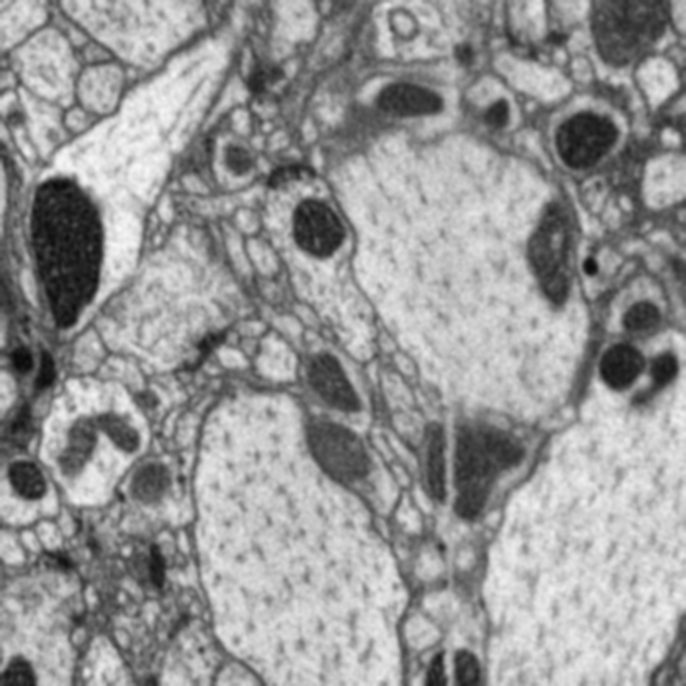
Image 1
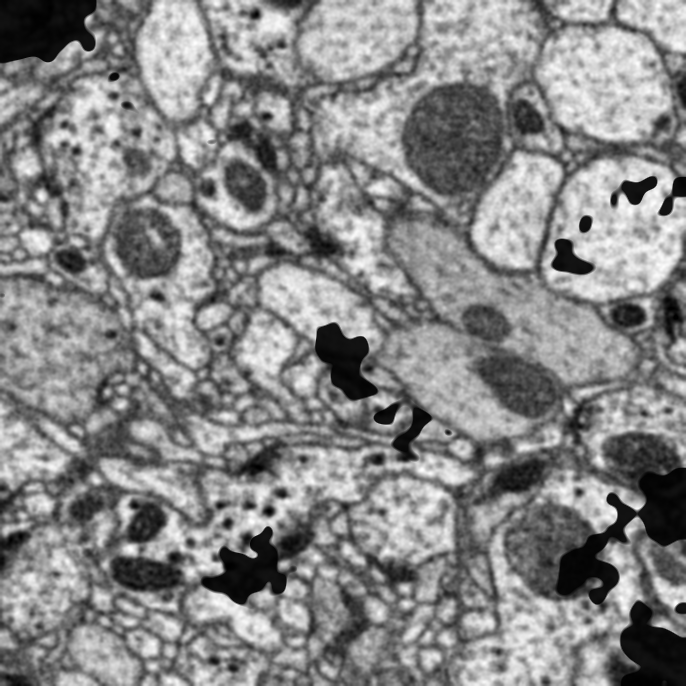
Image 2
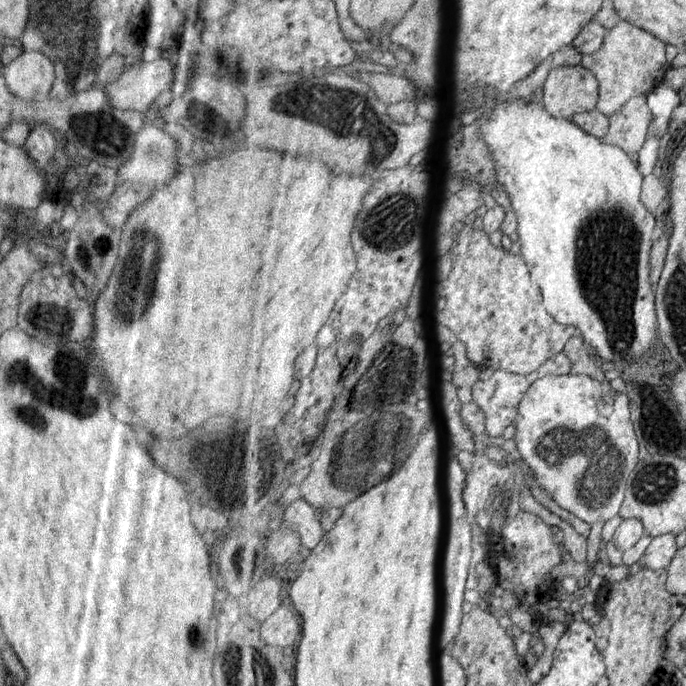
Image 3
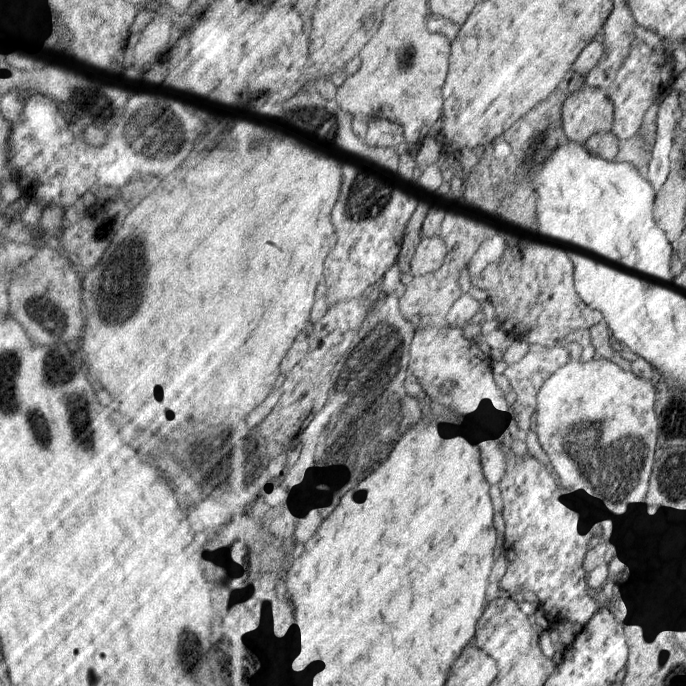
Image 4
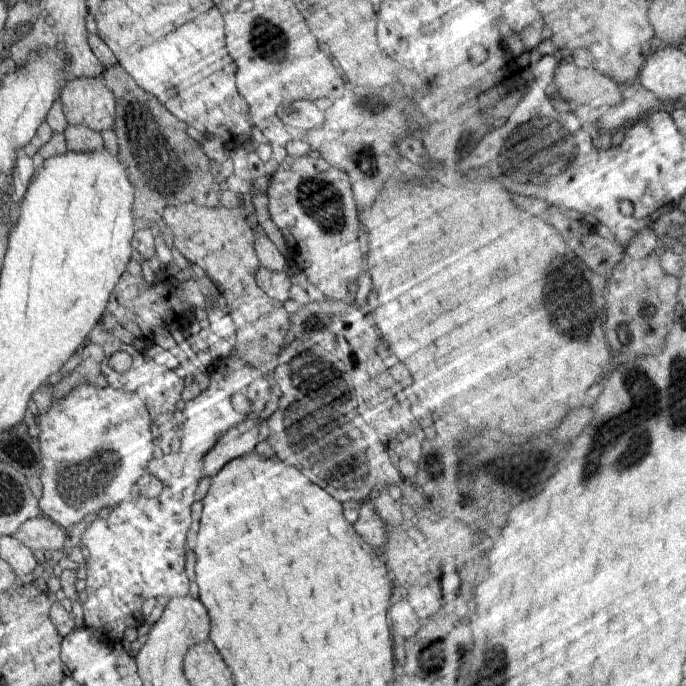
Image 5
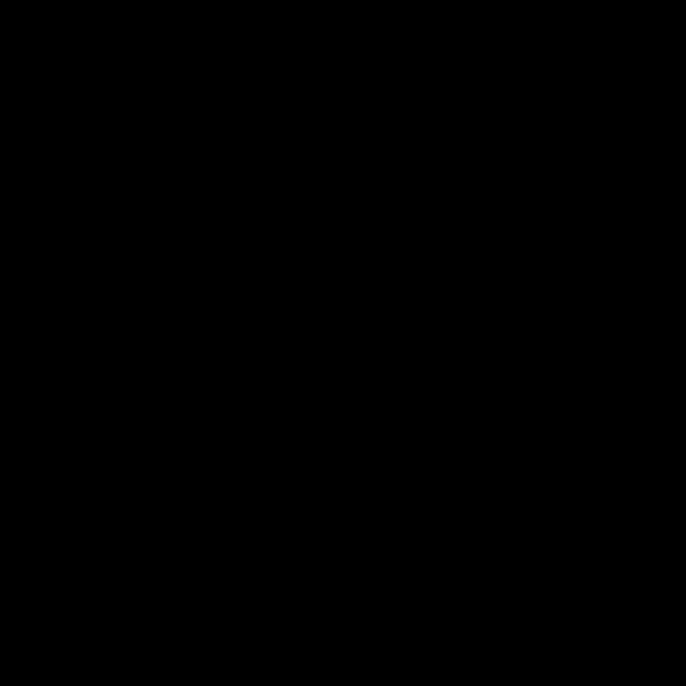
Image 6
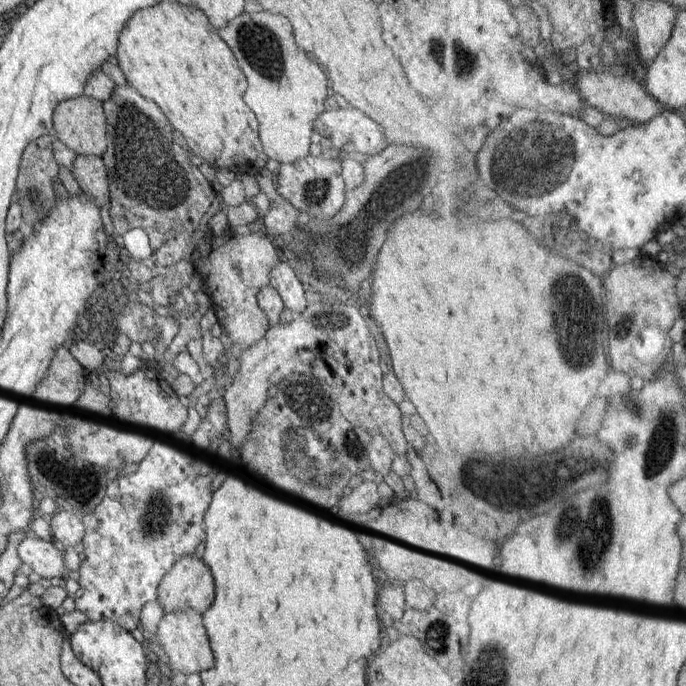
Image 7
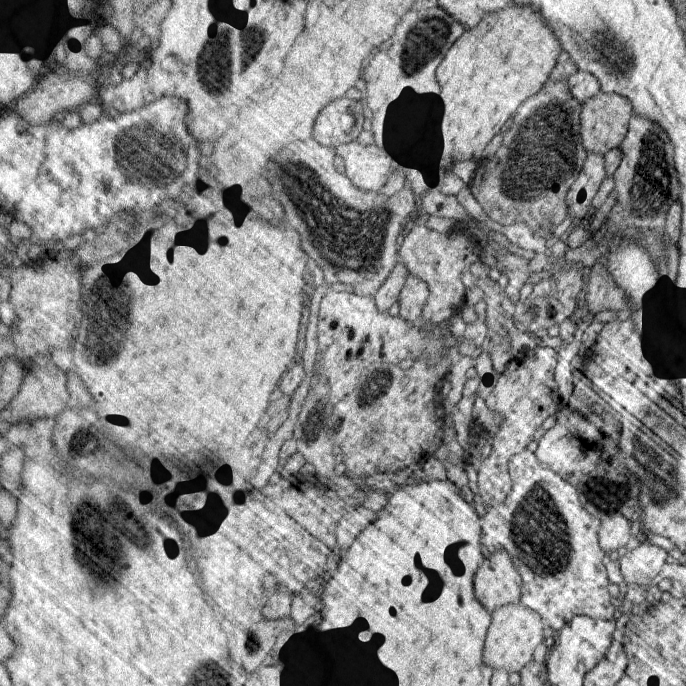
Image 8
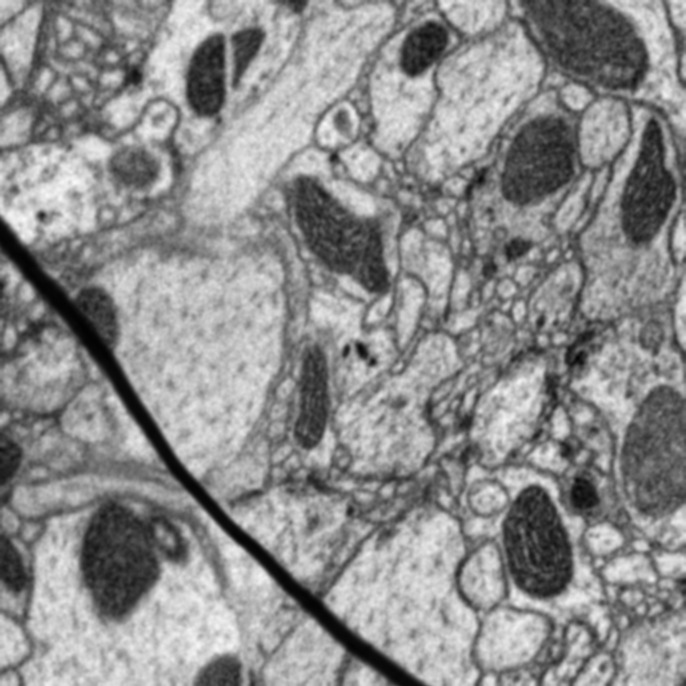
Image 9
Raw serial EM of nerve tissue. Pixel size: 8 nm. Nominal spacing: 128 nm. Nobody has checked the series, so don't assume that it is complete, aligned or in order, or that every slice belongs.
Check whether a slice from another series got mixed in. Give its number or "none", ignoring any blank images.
2

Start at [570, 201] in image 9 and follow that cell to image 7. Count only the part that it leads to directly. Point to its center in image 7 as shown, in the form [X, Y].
[90, 173]

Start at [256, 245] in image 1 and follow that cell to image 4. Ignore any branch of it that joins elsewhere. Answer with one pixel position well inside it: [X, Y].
[430, 254]

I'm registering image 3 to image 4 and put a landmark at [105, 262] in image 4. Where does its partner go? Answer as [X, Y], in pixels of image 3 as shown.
[109, 274]

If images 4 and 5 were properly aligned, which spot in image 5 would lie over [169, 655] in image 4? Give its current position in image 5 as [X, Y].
[517, 659]

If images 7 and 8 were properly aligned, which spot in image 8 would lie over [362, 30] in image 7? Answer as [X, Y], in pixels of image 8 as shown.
[321, 25]

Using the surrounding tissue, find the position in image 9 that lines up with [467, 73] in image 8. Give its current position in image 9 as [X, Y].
[463, 77]

